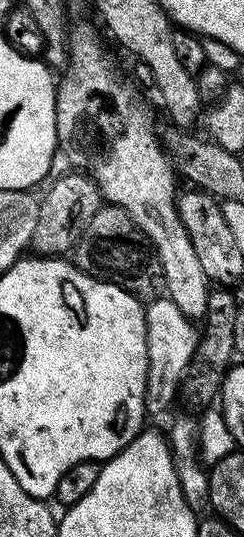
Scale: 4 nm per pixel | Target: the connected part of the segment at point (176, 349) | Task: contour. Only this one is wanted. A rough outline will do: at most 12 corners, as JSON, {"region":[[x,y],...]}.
{"region":[[168,296],[145,306],[146,415],[163,413],[199,330]]}

